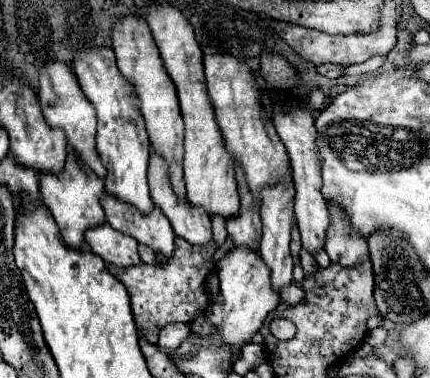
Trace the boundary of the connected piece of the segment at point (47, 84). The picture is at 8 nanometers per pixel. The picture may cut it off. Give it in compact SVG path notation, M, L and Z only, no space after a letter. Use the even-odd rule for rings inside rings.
M47 63L41 73L39 73L39 89L37 89L37 95L39 95L39 103L41 103L41 111L43 111L43 117L47 121L49 127L59 127L65 131L65 139L67 139L67 145L73 147L81 161L99 177L103 179L105 177L105 167L101 165L101 159L95 151L95 125L97 125L97 119L95 119L95 111L93 111L93 105L85 99L75 75L69 71L69 67L65 67L65 63Z

